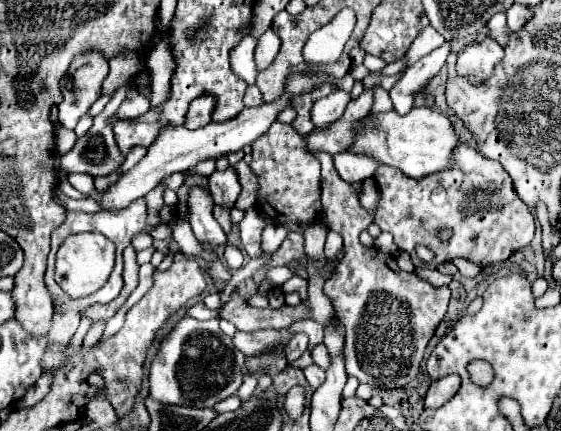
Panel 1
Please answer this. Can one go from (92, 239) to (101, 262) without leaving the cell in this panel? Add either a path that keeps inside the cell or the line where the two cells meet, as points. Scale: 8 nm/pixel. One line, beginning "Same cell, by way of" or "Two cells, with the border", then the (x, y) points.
Same cell, by way of (98, 260)

